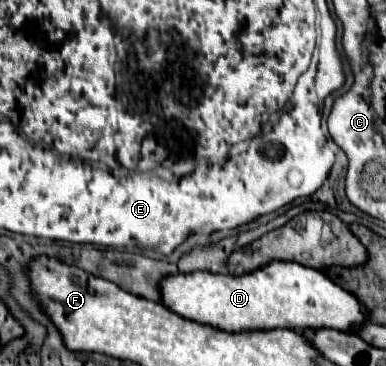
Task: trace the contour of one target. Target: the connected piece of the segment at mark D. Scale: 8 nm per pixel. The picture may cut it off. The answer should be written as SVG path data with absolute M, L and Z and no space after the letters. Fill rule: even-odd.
M272 260L260 270L242 276L212 272L170 274L160 282L160 296L162 304L178 316L230 332L272 328L350 330L352 326L366 322L366 310L362 304L336 286L324 272L284 260Z

